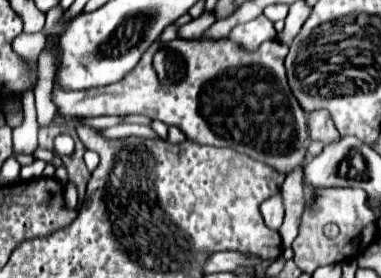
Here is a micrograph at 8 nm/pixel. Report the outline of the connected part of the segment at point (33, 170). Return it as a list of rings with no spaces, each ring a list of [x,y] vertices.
[[[35,160],[34,163],[28,166],[21,167],[20,178],[23,181],[39,178],[42,175],[47,163],[42,160]]]

